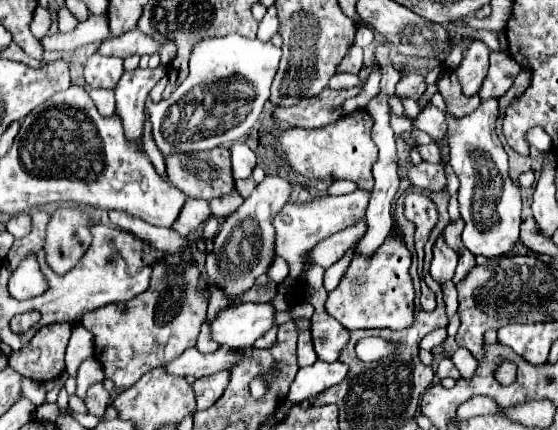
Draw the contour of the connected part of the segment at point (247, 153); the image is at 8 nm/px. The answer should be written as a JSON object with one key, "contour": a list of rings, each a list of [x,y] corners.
{"contour":[[[234,142],[230,148],[232,152],[232,172],[234,178],[248,178],[252,174],[252,168],[256,166],[256,156],[254,152],[244,144],[244,142]]]}

